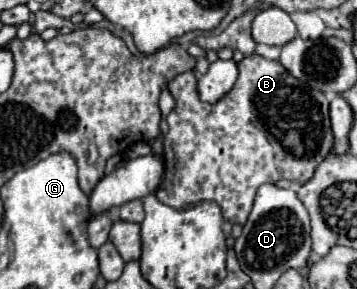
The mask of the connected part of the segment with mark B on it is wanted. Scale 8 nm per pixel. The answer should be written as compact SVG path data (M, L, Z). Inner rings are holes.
M246 56L238 64L238 70L240 76L234 88L216 104L208 104L198 98L198 80L194 72L182 72L168 82L168 90L176 106L166 116L168 132L164 136L164 176L156 190L156 198L172 208L188 208L200 200L216 202L222 208L224 220L230 220L232 224L244 224L248 220L258 186L268 182L276 184L282 178L304 184L312 178L316 166L328 156L334 142L328 118L328 100L322 92L300 84L300 80L296 80L280 62L266 60L262 56Z

